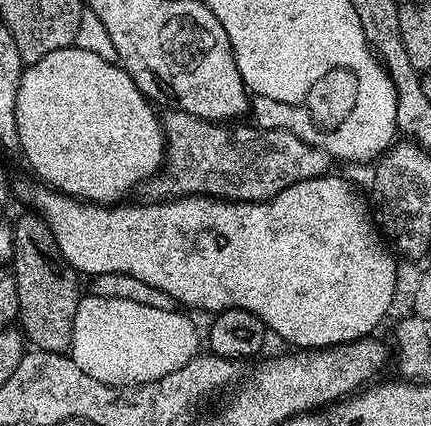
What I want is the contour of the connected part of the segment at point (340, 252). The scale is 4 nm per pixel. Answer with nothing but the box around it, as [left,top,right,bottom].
[16,174,398,349]

